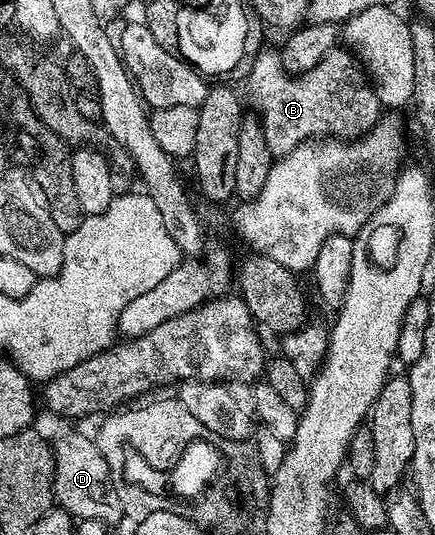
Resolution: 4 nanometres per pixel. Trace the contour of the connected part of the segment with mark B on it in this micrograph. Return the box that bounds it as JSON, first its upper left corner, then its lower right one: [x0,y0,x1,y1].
[247,47,381,157]

